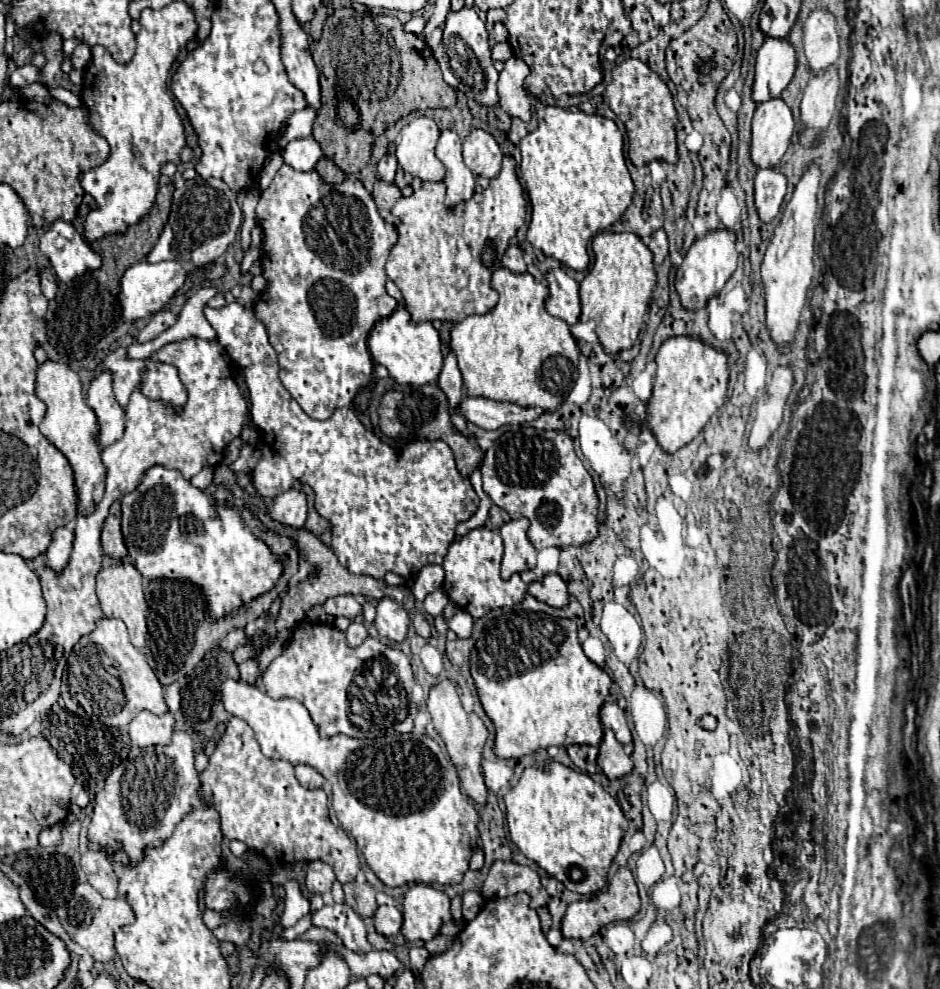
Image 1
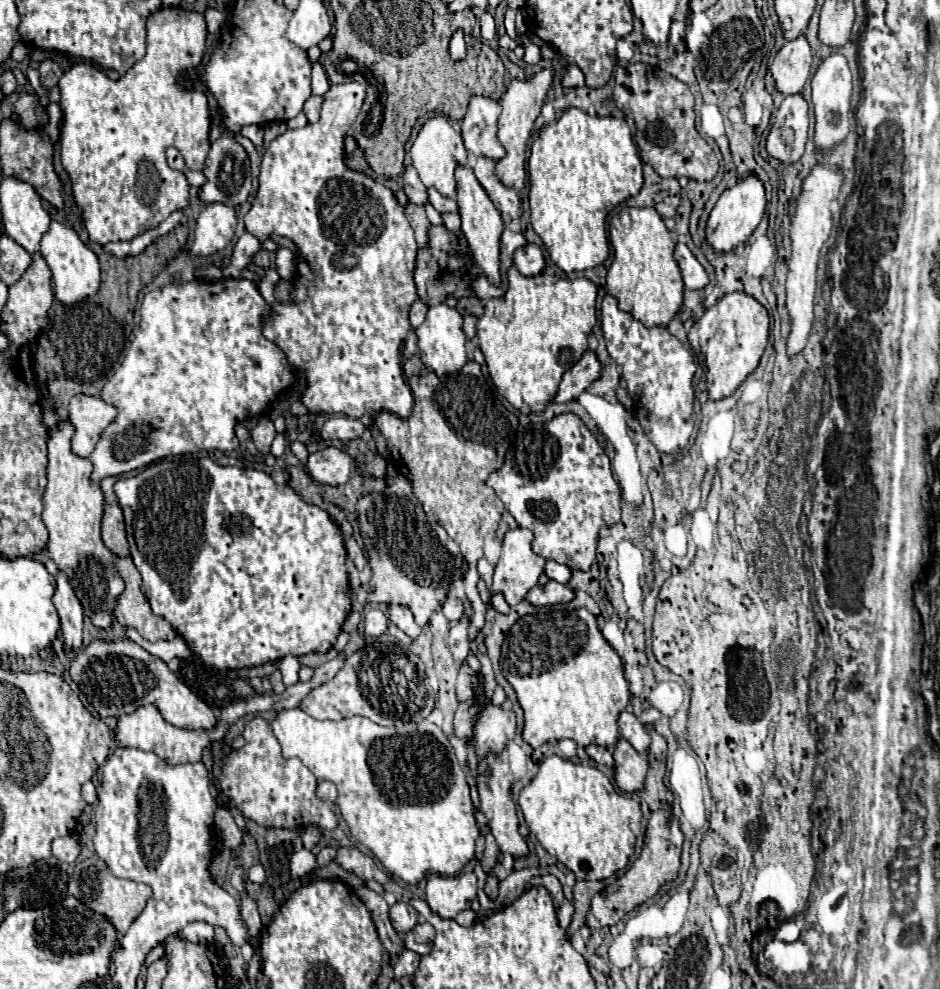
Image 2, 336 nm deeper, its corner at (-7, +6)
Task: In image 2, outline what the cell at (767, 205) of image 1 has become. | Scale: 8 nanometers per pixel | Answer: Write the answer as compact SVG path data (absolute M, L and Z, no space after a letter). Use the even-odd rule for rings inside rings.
M790 95L778 107L766 151L782 163L796 163L804 153L808 139L808 105L802 95Z

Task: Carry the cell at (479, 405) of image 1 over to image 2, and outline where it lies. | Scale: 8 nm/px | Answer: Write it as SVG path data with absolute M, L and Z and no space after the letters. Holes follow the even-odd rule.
M586 351L582 359L564 373L562 383L558 387L558 393L554 397L554 403L566 403L572 399L578 399L582 391L590 387L592 381L600 377L600 363L594 355L594 351Z

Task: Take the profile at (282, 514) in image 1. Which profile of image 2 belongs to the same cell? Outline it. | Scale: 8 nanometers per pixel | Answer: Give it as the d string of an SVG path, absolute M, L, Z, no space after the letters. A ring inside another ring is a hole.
M336 447L312 453L306 463L310 477L320 485L344 485L350 477L350 467L352 459Z

